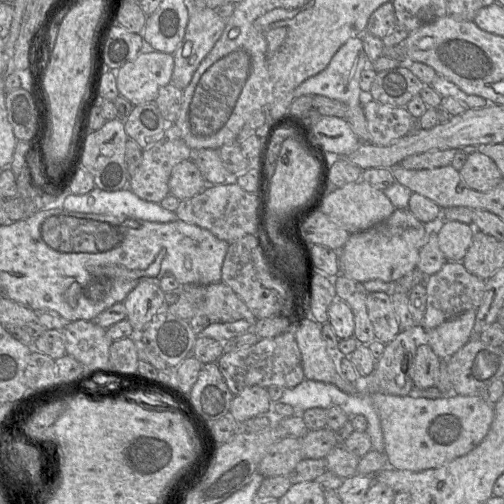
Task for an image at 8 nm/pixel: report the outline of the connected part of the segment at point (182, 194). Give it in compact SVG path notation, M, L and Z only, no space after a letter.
M192 159L174 166L169 179L171 195L179 200L186 200L200 193L206 186L204 176Z

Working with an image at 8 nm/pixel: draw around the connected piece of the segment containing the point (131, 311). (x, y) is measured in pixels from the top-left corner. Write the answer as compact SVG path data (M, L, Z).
M142 281L126 296L123 301L126 319L135 333L142 331L159 310L169 306L164 294L157 282Z

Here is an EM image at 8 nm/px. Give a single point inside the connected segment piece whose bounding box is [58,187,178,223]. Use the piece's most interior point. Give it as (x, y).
(123, 203)

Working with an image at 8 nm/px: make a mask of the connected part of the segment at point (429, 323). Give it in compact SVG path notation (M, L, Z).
M446 261L437 273L427 277L425 287L427 302L422 321L425 332L466 311L477 310L482 305L485 296L485 280L471 274L462 262Z

